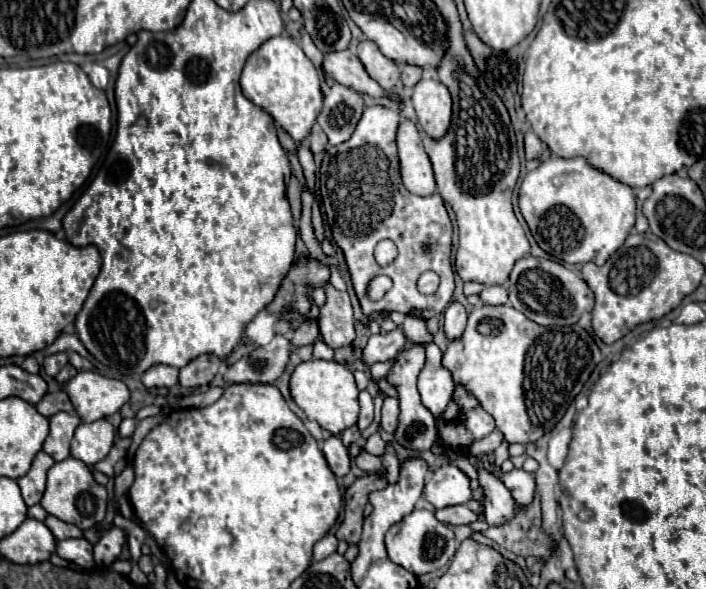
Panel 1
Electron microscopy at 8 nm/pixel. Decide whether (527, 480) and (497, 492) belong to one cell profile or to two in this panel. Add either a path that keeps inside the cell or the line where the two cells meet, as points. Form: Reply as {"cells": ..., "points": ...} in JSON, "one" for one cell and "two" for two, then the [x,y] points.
{"cells":"two","points":[[501,480],[503,482],[503,485],[505,485],[505,487],[509,489],[511,495],[515,498],[515,503],[517,503],[519,509]]}

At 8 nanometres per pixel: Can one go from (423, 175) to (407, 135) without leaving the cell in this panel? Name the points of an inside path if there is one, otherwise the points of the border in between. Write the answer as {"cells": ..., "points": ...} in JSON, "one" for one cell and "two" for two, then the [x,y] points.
{"cells":"one","points":[[420,178]]}

